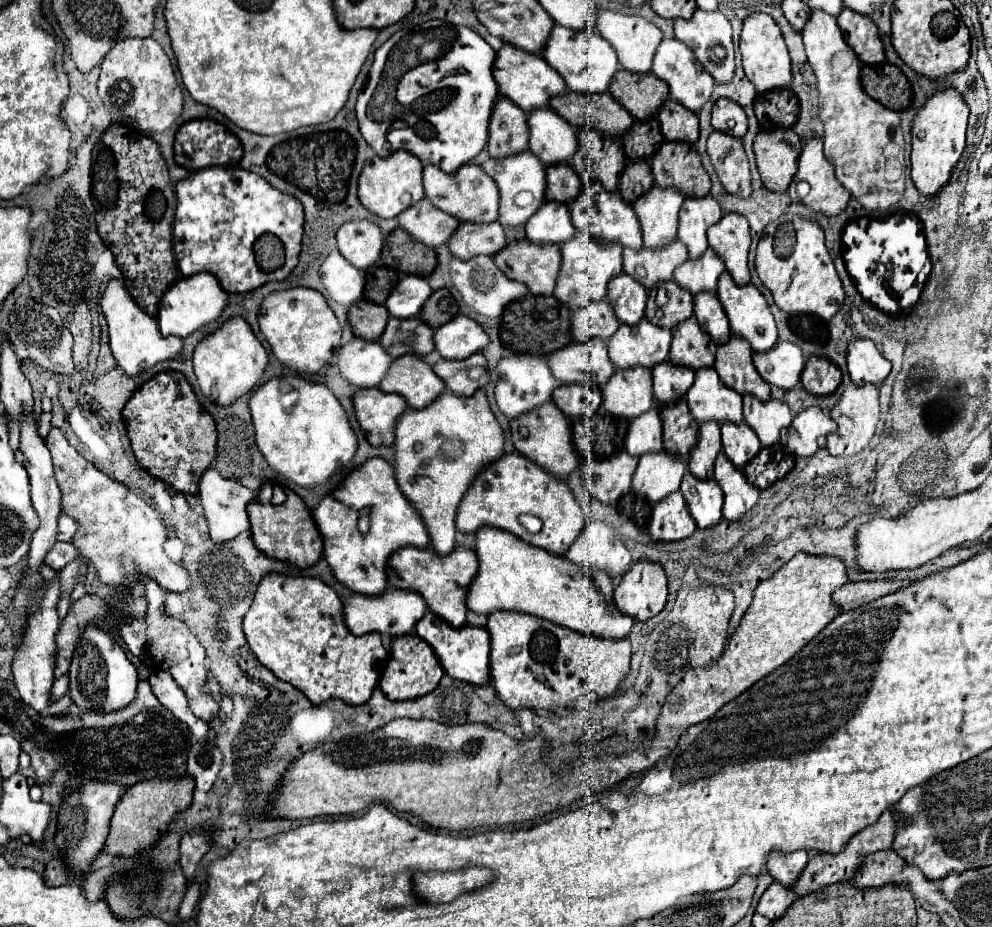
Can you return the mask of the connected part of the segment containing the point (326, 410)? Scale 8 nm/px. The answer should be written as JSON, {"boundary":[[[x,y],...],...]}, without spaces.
{"boundary":[[[295,375],[273,377],[249,397],[249,409],[251,409],[251,417],[255,425],[257,447],[269,461],[271,469],[295,481],[301,487],[315,487],[315,485],[325,483],[337,471],[337,467],[347,465],[357,451],[357,437],[349,425],[347,413],[341,407],[339,399],[333,395],[333,391],[327,389],[327,385],[311,383]]]}

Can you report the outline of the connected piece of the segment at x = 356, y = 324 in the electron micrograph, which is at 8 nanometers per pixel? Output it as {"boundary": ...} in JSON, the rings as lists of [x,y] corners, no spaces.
{"boundary":[[[367,299],[357,301],[357,305],[351,305],[349,309],[349,325],[353,333],[369,341],[375,341],[381,337],[387,321],[389,321],[387,307],[367,301]]]}

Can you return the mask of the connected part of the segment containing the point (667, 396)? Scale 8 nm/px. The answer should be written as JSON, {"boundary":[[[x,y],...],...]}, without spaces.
{"boundary":[[[671,361],[657,365],[653,369],[653,389],[657,403],[663,405],[683,399],[687,389],[693,385],[693,377],[695,373],[691,373],[691,369],[679,369],[679,365],[671,365]]]}

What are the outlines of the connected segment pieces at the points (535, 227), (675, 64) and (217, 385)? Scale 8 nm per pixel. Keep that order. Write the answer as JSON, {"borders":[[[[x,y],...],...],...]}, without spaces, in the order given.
{"borders":[[[[545,201],[537,213],[525,225],[527,239],[533,243],[565,243],[575,235],[575,227],[571,223],[571,213],[567,205],[555,205]]],[[[675,37],[663,39],[659,43],[659,49],[655,51],[655,57],[653,57],[653,69],[651,71],[659,79],[667,81],[671,97],[677,99],[679,103],[683,103],[693,113],[697,113],[703,107],[703,103],[711,97],[711,91],[715,87],[715,79],[703,69],[703,65],[699,65],[699,59],[691,53],[691,49],[687,45],[681,45],[681,41]]],[[[243,317],[227,319],[219,329],[199,341],[193,353],[193,367],[203,395],[213,397],[219,405],[229,405],[243,393],[251,391],[261,379],[267,365],[267,351],[253,335]]]]}

